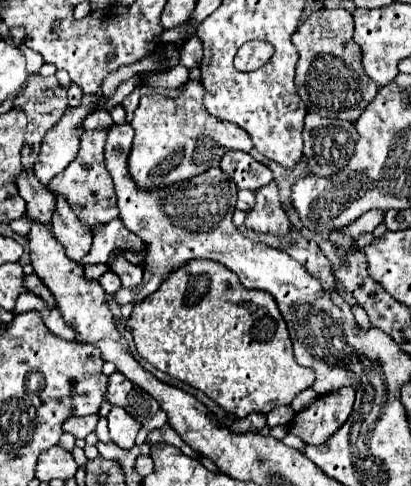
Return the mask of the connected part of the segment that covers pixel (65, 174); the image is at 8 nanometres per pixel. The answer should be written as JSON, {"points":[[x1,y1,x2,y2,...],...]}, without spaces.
{"points":[[107,128,85,130,81,136,81,148,79,148,77,158,47,184,49,192,59,194,61,198,65,198,69,202,71,210,87,226,89,232,95,232,97,226,103,226,119,216,113,182,111,182,111,176,107,174,105,162,103,162,103,146,105,146,107,132,109,132]]}

